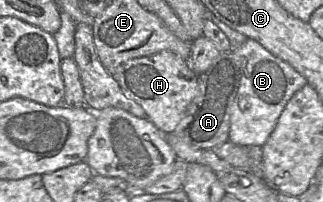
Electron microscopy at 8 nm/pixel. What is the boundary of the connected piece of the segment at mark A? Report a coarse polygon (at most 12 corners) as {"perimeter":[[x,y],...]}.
{"perimeter":[[232,51],[198,76],[173,135],[191,147],[228,141],[241,78]]}

